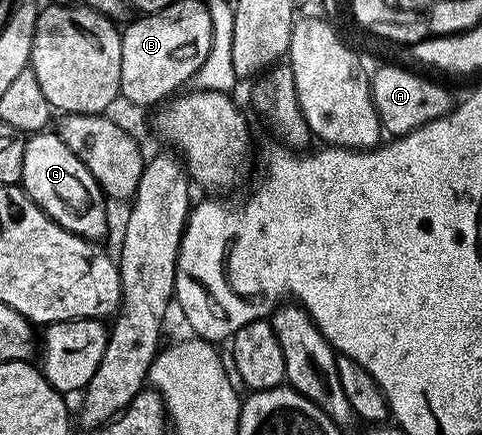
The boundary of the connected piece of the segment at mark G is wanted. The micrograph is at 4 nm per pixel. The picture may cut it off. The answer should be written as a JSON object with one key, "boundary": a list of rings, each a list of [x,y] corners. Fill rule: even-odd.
{"boundary":[[[53,130],[40,131],[27,138],[20,186],[48,218],[56,221],[56,225],[91,241],[102,241],[105,237],[107,200],[102,189],[84,161],[80,161]]]}

